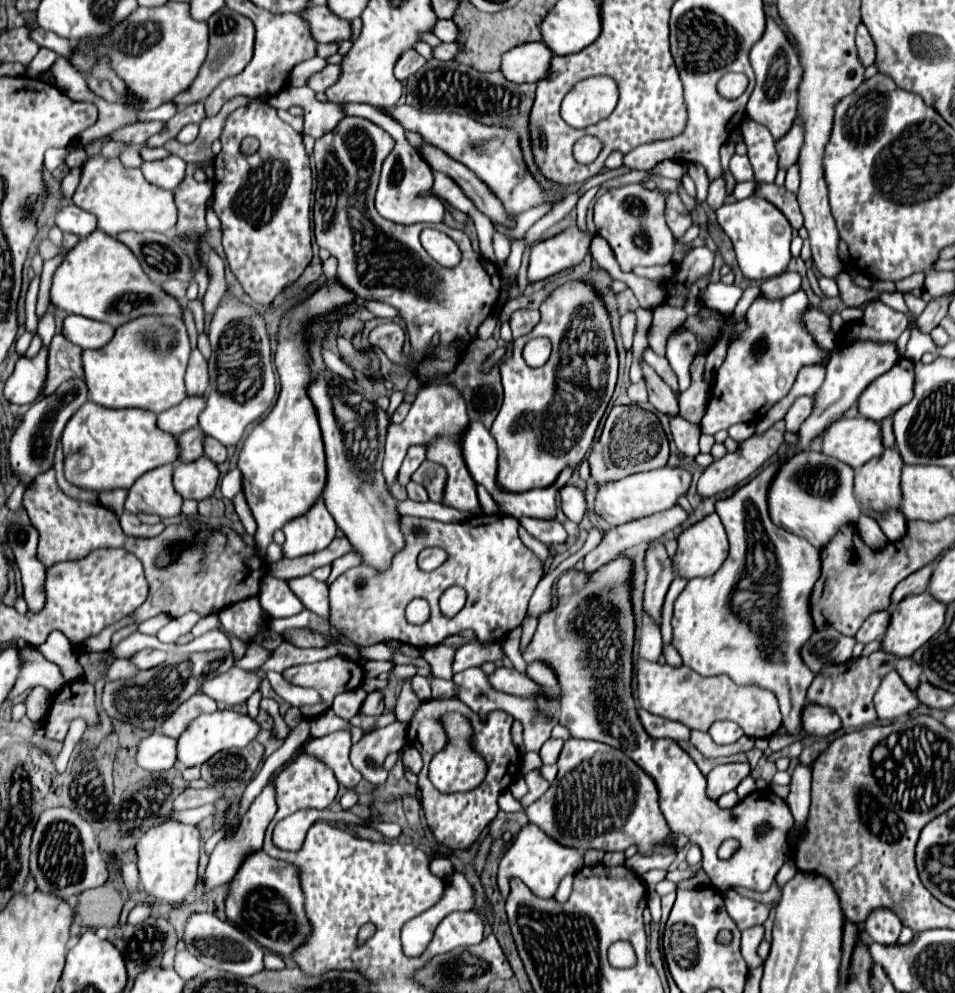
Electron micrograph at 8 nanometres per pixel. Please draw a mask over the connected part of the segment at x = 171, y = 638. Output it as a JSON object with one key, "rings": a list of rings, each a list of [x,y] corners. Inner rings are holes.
{"rings":[[[186,614],[184,618],[178,618],[178,620],[170,620],[160,632],[158,632],[158,640],[162,642],[176,642],[182,634],[190,632],[192,626],[200,620],[198,614]]]}

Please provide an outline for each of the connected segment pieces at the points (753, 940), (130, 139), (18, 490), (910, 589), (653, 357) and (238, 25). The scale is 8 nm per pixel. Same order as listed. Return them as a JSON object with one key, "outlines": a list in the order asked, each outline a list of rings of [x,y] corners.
{"outlines":[[[[762,925],[758,926],[758,928],[748,928],[748,930],[742,932],[740,950],[742,950],[742,956],[744,956],[744,960],[746,960],[746,964],[748,964],[750,970],[762,964],[762,960],[760,960],[758,954],[756,954],[756,948],[758,948],[758,944],[762,942],[764,934],[765,930],[762,928]]],[[[134,122],[134,124],[128,124],[128,126],[122,126],[118,128],[116,132],[112,132],[112,140],[122,140],[122,142],[128,142],[132,146],[138,146],[142,144],[144,140],[148,140],[152,134],[158,134],[160,130],[164,130],[164,122]]],[[[18,482],[18,484],[16,484],[16,488],[12,490],[10,498],[8,498],[8,508],[10,508],[10,510],[18,512],[18,510],[22,508],[22,494],[24,494],[24,490],[26,490],[24,482]]],[[[928,564],[928,566],[920,568],[918,572],[910,574],[908,580],[900,582],[900,584],[896,586],[894,594],[892,594],[892,606],[896,606],[900,600],[904,600],[904,598],[910,596],[910,594],[922,594],[922,592],[926,592],[926,590],[928,590],[930,576],[932,576],[932,570],[934,570],[934,566]]],[[[648,347],[644,351],[644,361],[652,366],[656,373],[670,386],[673,392],[679,392],[679,385],[677,376],[674,374],[667,358],[665,356],[659,356],[655,354],[651,347]]],[[[222,8],[216,14],[212,14],[208,18],[208,26],[210,26],[210,50],[208,50],[208,58],[204,62],[204,66],[200,68],[200,74],[196,78],[196,82],[184,92],[180,94],[174,102],[176,104],[194,104],[200,100],[206,100],[206,96],[226,78],[240,74],[248,62],[252,60],[252,46],[254,46],[254,26],[252,22],[248,22],[248,18],[236,14],[230,8]]]]}

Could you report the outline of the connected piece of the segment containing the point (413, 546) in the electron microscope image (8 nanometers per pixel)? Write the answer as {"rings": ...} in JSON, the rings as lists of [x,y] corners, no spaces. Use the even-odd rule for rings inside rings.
{"rings":[[[478,514],[466,522],[452,524],[402,516],[406,546],[392,560],[388,574],[380,574],[380,578],[376,578],[376,574],[370,574],[372,570],[368,570],[368,566],[356,566],[340,574],[330,584],[328,622],[340,638],[358,646],[390,640],[410,644],[414,648],[426,648],[464,630],[472,630],[482,642],[500,642],[508,632],[522,624],[528,600],[544,574],[536,554],[522,544],[518,526],[520,522],[506,514]],[[428,546],[444,548],[448,558],[440,568],[422,572],[416,558],[418,552]],[[450,586],[462,586],[468,592],[464,608],[454,618],[446,618],[438,608],[438,598]],[[414,598],[430,602],[430,620],[422,626],[412,626],[404,618],[404,608]]]}

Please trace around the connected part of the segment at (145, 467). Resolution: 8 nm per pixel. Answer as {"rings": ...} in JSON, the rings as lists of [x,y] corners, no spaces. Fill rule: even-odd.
{"rings":[[[86,402],[66,424],[62,432],[66,480],[78,488],[96,492],[130,488],[142,474],[180,458],[178,438],[160,430],[156,414],[140,408],[104,408]]]}

